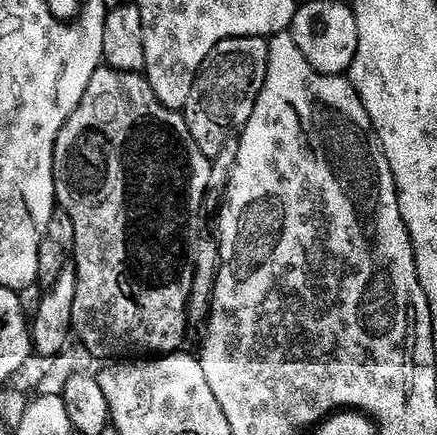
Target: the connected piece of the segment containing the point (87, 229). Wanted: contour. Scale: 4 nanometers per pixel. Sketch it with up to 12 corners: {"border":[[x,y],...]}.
{"border":[[121,74],[122,140],[54,158],[79,347],[183,349],[212,180],[183,118]]}

